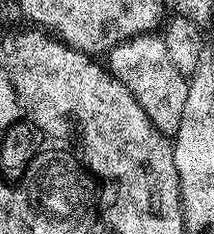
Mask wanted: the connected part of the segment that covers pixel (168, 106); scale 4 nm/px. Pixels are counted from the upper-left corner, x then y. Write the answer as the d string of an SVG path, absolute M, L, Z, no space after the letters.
M163 34L135 35L118 45L114 45L111 51L107 52L106 66L113 77L134 95L157 130L167 137L175 137L178 133L178 125L182 125L182 109L186 109L188 79L185 72L180 71L178 65L174 65L174 61L170 61L170 53L166 50Z

